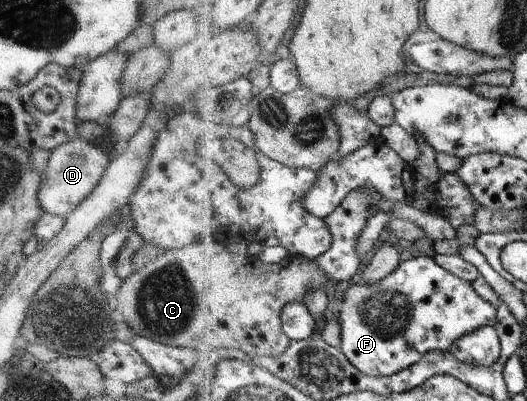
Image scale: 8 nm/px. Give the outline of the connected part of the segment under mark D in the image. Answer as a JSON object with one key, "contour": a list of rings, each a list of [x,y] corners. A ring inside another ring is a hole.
{"contour":[[[78,135],[51,151],[48,165],[42,175],[42,185],[38,191],[40,207],[45,213],[60,215],[66,219],[80,205],[80,202],[92,193],[112,158],[113,155],[90,145],[88,141],[82,141]]]}

